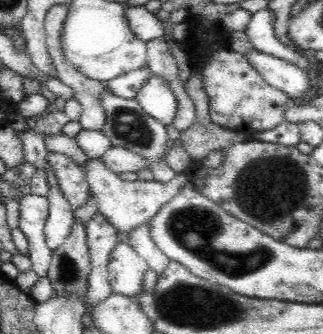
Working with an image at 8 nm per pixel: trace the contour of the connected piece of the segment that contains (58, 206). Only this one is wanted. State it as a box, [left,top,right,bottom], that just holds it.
[43,160,75,251]

